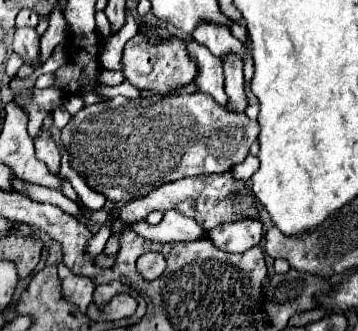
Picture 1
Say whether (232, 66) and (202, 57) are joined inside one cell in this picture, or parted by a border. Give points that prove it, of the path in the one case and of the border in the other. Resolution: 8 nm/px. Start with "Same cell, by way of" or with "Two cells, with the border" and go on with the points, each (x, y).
Two cells, with the border (222, 59), (224, 72), (224, 87), (227, 96), (229, 96), (229, 105), (226, 108)

